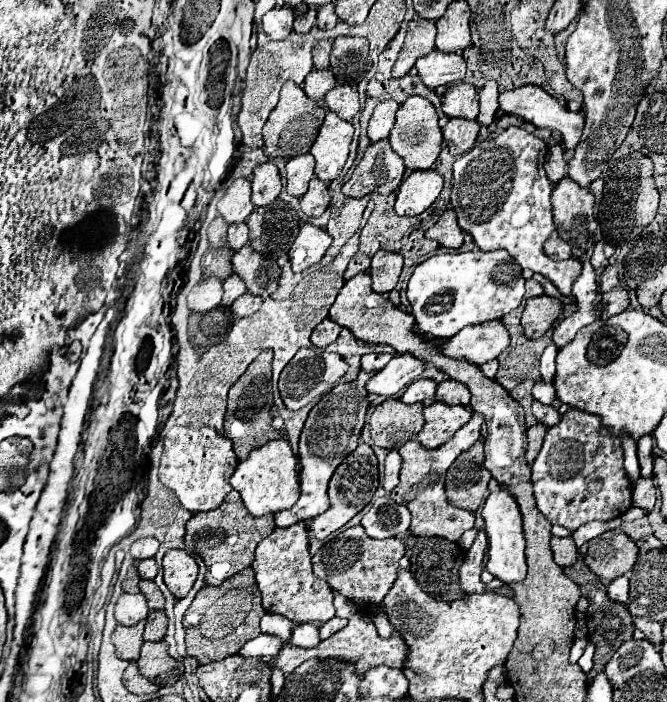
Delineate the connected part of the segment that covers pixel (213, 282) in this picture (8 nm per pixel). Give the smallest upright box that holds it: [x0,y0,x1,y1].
[187,278,223,312]

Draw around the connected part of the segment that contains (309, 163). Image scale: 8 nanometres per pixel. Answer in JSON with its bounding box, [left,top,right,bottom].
[287,154,315,198]

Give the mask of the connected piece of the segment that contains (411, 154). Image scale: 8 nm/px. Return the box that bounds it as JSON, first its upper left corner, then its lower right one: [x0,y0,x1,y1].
[389,96,443,170]

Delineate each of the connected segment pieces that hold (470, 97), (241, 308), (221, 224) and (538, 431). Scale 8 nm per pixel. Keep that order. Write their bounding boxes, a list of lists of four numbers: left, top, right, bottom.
[[443,84,479,120],[231,292,263,318],[207,216,229,248],[525,424,547,464]]

